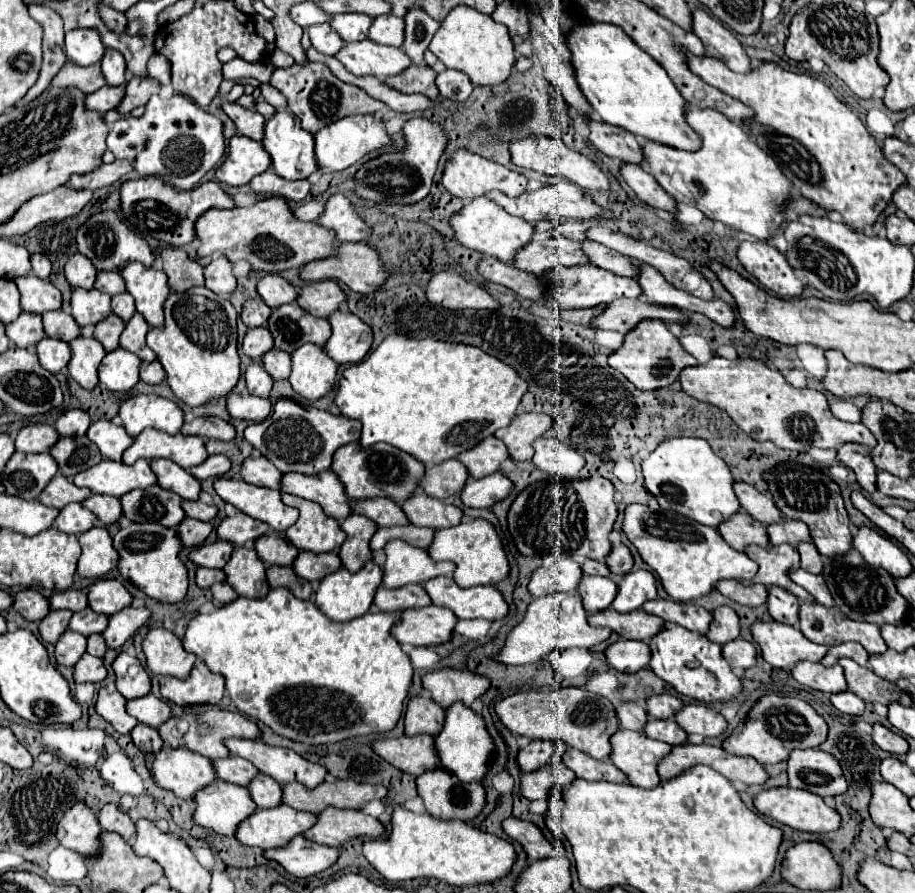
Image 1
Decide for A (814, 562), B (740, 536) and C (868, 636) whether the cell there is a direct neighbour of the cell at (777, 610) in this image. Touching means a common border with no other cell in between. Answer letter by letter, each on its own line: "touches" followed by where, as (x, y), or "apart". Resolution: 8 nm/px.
A: apart
B: apart
C: touches (798, 614)

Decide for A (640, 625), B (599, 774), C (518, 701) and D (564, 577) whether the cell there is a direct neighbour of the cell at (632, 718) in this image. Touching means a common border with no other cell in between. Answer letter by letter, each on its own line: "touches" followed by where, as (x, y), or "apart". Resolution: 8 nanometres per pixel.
A: apart
B: apart
C: touches (616, 715)
D: apart

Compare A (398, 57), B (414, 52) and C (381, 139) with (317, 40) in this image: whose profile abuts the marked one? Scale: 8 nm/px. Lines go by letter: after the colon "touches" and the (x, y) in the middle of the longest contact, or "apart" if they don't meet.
A: touches (340, 50)
B: apart
C: apart

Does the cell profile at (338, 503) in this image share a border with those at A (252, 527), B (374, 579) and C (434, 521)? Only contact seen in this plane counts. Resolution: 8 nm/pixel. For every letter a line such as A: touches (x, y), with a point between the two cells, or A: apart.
A: apart
B: apart
C: apart

